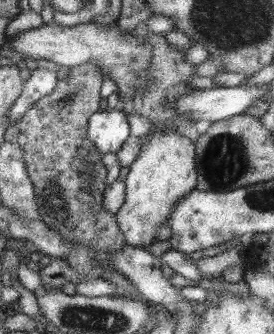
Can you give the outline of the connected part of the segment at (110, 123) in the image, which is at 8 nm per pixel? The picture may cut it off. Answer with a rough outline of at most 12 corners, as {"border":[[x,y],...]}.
{"border":[[112,104],[88,117],[87,137],[115,154],[129,137],[125,114]]}

